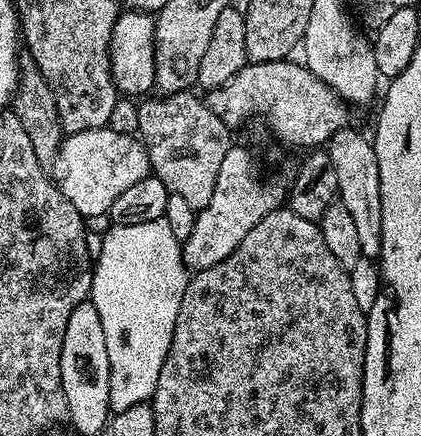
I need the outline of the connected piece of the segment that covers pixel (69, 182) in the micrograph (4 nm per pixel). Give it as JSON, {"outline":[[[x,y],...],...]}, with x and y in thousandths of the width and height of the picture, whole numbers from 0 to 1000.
{"outline":[[[257,291],[166,305],[126,378],[131,429],[202,500],[252,498],[304,427],[354,401],[361,392],[347,328],[328,310],[278,307],[278,298]]]}

